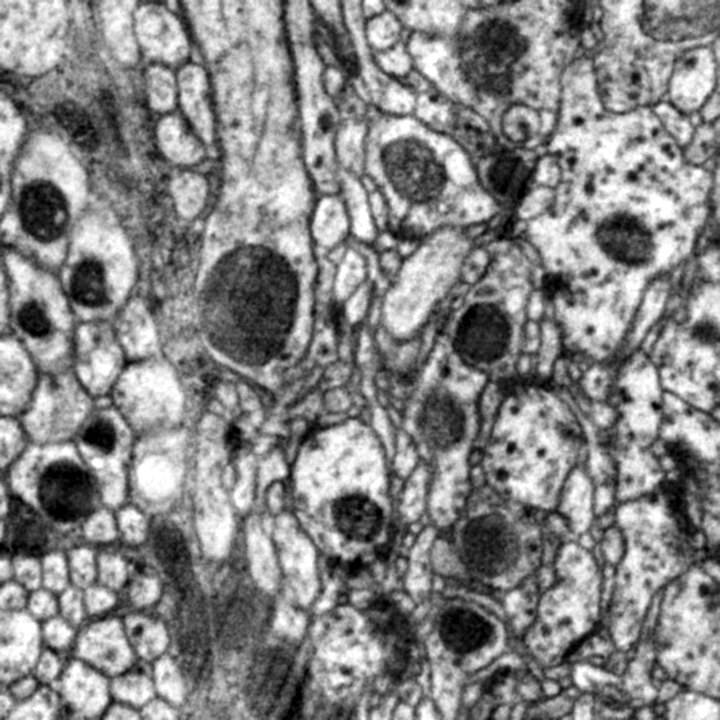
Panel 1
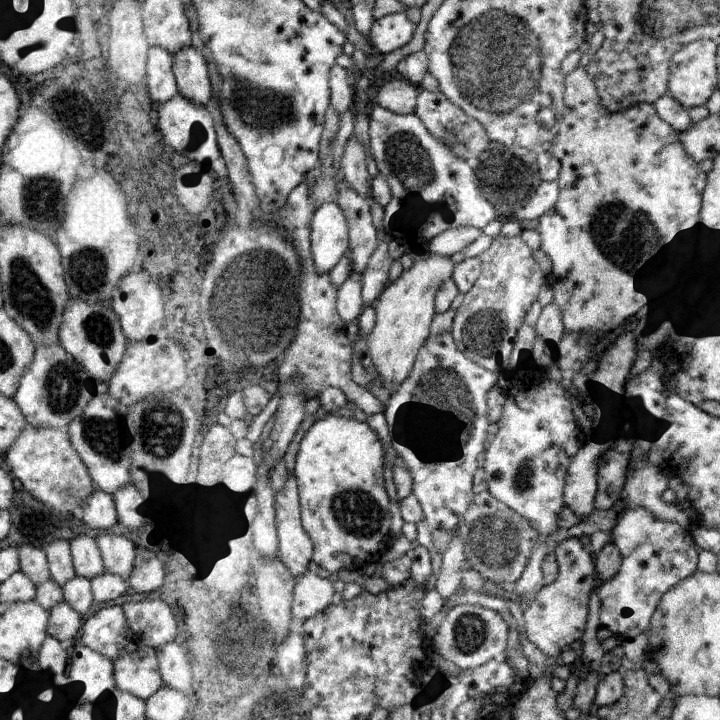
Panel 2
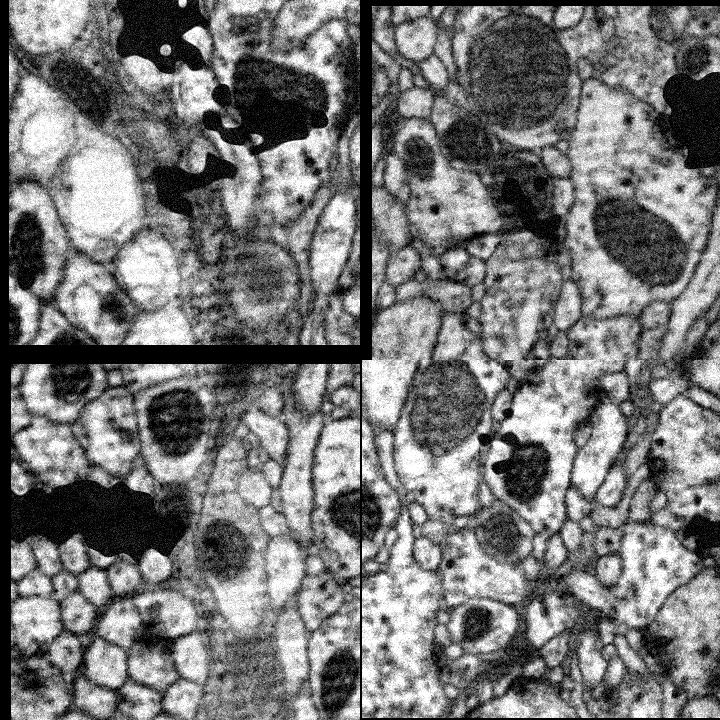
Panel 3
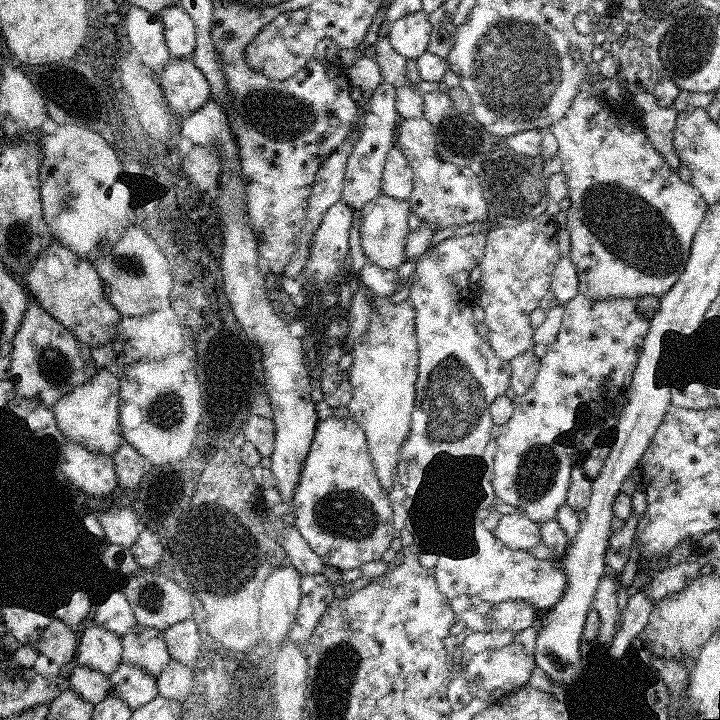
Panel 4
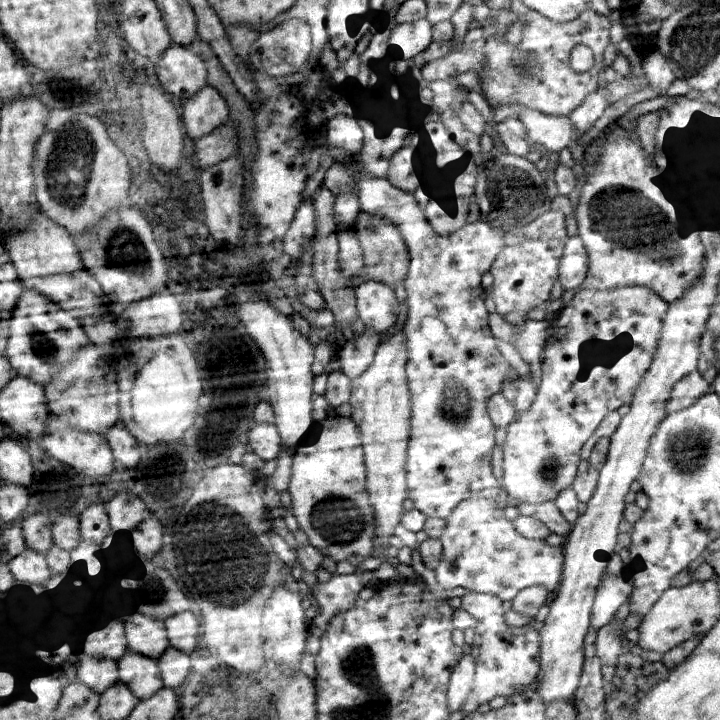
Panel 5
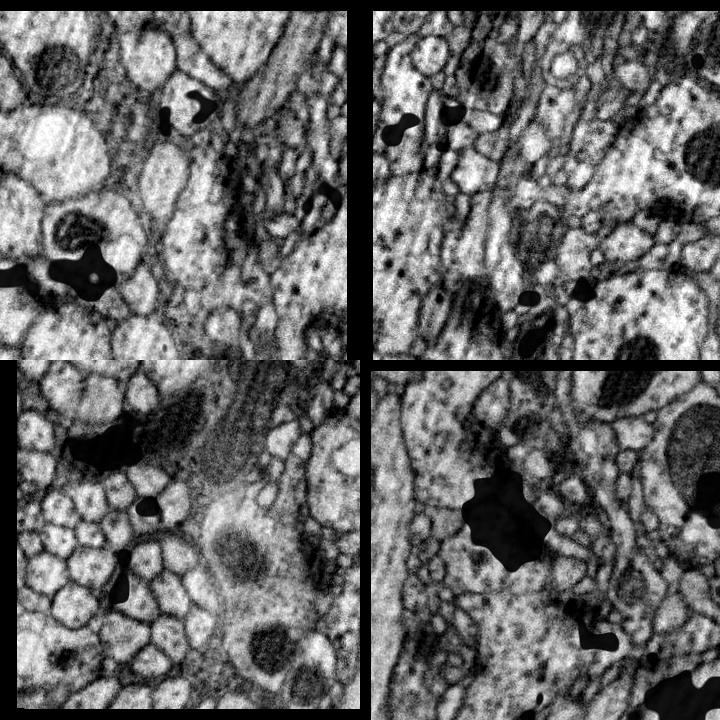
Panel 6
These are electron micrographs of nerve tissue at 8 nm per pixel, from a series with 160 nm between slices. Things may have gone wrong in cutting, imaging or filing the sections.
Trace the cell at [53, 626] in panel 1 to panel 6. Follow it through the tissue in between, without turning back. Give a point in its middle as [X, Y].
[91, 568]

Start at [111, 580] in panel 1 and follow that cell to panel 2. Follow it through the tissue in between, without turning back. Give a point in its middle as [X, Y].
[118, 554]

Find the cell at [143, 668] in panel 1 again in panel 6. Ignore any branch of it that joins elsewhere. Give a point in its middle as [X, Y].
[168, 589]

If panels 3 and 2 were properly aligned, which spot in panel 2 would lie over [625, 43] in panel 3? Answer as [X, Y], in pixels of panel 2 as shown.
[614, 37]

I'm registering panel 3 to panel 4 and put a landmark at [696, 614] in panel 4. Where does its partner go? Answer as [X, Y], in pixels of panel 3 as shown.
[697, 612]

